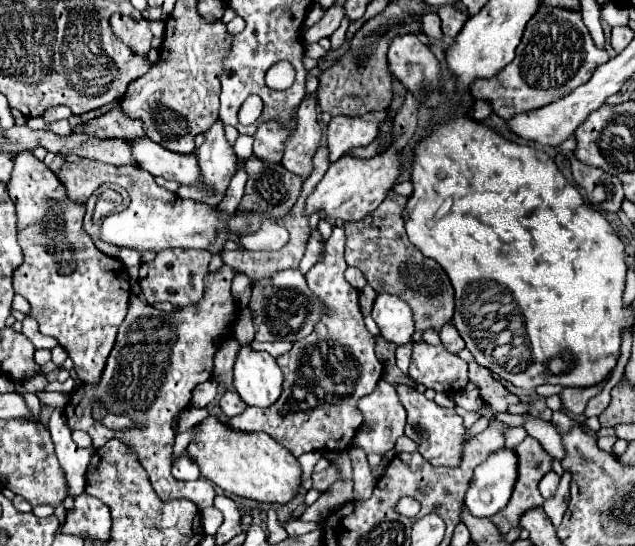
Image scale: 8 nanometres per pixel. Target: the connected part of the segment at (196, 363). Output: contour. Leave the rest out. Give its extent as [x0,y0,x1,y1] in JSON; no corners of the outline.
[67,265,237,509]

